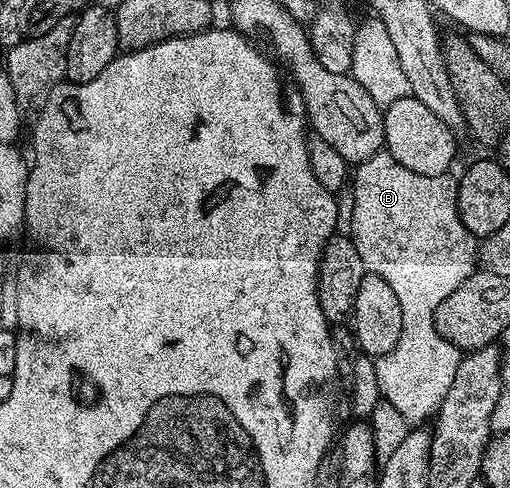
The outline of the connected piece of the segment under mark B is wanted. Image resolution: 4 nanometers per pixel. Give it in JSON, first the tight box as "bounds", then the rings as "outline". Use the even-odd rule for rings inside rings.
{"bounds":[350,152,479,424],"outline":[[[379,152],[356,166],[352,174],[354,207],[352,208],[352,232],[350,238],[360,252],[367,274],[380,276],[396,292],[400,304],[403,324],[396,346],[374,363],[378,394],[409,424],[422,424],[425,418],[431,419],[438,411],[438,405],[448,396],[456,368],[460,368],[464,357],[459,350],[440,332],[436,332],[434,317],[436,308],[444,304],[444,299],[452,296],[464,280],[474,273],[479,265],[479,239],[474,237],[460,220],[458,211],[458,178],[447,172],[440,176],[420,176],[420,172],[408,172],[404,164],[385,152]]]}

